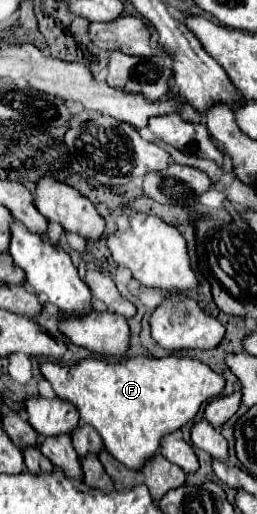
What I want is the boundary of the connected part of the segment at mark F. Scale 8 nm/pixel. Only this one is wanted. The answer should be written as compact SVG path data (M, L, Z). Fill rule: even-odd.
M167 356L167 358L125 358L123 362L117 358L85 358L75 366L59 366L53 362L45 362L41 366L43 376L47 376L49 384L53 386L55 394L65 402L73 404L79 412L83 424L93 426L99 436L103 438L105 450L111 452L121 464L131 470L141 470L161 448L161 440L167 434L181 430L187 422L191 422L199 408L209 400L221 396L225 388L225 378L213 372L209 366L201 364L199 360L185 358L185 356Z

